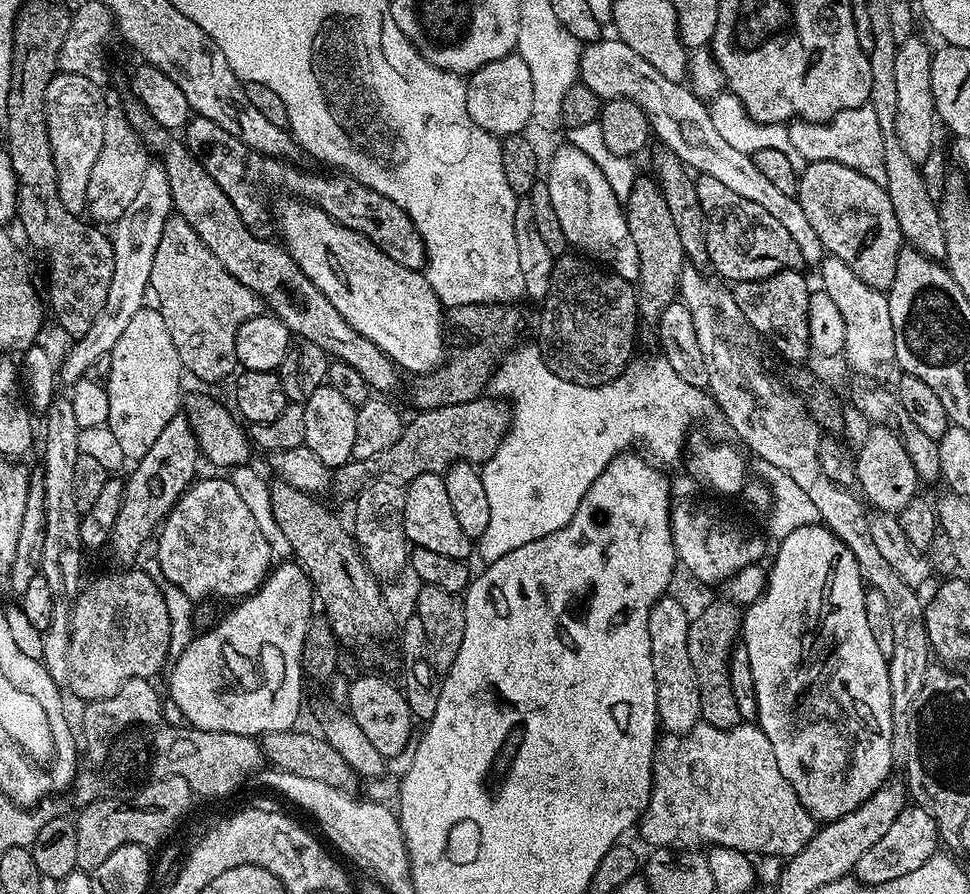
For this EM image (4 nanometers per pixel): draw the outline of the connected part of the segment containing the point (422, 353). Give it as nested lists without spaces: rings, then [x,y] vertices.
[[[299,198],[284,199],[288,200],[280,200],[277,204],[275,201],[274,224],[276,220],[280,227],[279,239],[294,262],[298,262],[302,274],[306,274],[306,278],[310,278],[310,282],[314,282],[314,286],[318,286],[318,290],[330,298],[338,314],[342,314],[342,318],[346,318],[346,322],[350,322],[358,334],[370,338],[370,342],[386,353],[397,368],[411,374],[435,372],[446,359],[446,312],[438,294],[434,294],[427,275],[423,271],[415,272],[406,266],[398,266],[398,262],[374,246],[374,242],[330,218],[330,214],[326,214],[326,210],[317,204],[309,204],[307,200]]]

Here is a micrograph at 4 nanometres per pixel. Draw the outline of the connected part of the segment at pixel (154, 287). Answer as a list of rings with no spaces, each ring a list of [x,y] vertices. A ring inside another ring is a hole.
[[[175,214],[169,217],[165,229],[162,230],[162,238],[158,243],[158,250],[155,251],[149,282],[151,295],[153,297],[156,295],[155,303],[158,305],[163,321],[166,322],[183,371],[189,377],[197,376],[208,384],[216,384],[219,380],[226,379],[228,375],[231,377],[238,368],[236,363],[238,326],[242,326],[242,322],[250,318],[261,315],[260,297],[254,295],[246,286],[242,286],[242,282],[238,282],[234,274],[227,272],[222,262],[218,262],[218,258],[214,258],[210,250],[206,250],[206,242],[202,242],[202,238],[194,234],[194,226],[190,226],[186,218]]]

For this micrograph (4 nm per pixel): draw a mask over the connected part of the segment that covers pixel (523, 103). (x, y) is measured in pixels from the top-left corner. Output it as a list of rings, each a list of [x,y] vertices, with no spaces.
[[[518,54],[486,62],[486,66],[467,77],[464,109],[470,110],[469,117],[492,136],[503,138],[523,133],[524,127],[532,124],[530,106],[534,106],[534,86],[530,82],[530,70]]]

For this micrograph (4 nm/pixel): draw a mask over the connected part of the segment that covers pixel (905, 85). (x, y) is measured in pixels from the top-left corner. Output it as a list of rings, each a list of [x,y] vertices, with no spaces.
[[[913,34],[909,40],[896,45],[894,54],[894,78],[898,81],[898,112],[894,118],[894,130],[898,142],[902,142],[902,150],[910,154],[912,163],[920,166],[932,152],[932,135],[938,129],[934,94],[930,86],[930,66],[933,49],[928,48],[919,35]]]

